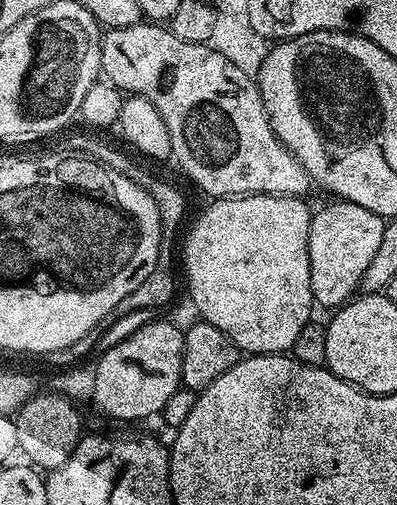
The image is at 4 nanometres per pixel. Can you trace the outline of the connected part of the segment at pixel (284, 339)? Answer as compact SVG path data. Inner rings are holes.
M245 194L243 196L229 196L226 198L218 198L209 201L209 206L201 212L196 218L196 223L192 226L192 231L188 234L188 239L182 242L182 248L184 244L184 272L182 268L182 274L188 277L188 294L192 297L192 302L196 305L196 310L203 321L208 322L214 328L218 328L222 332L226 332L226 336L230 336L230 340L234 340L234 344L241 352L247 352L249 355L254 354L282 354L291 351L294 340L298 340L298 332L302 332L302 328L306 328L308 322L313 321L314 303L312 301L312 289L310 288L310 252L308 251L308 241L310 240L310 224L312 223L313 211L308 210L308 206L304 203L305 199L300 196L282 196L281 194Z

